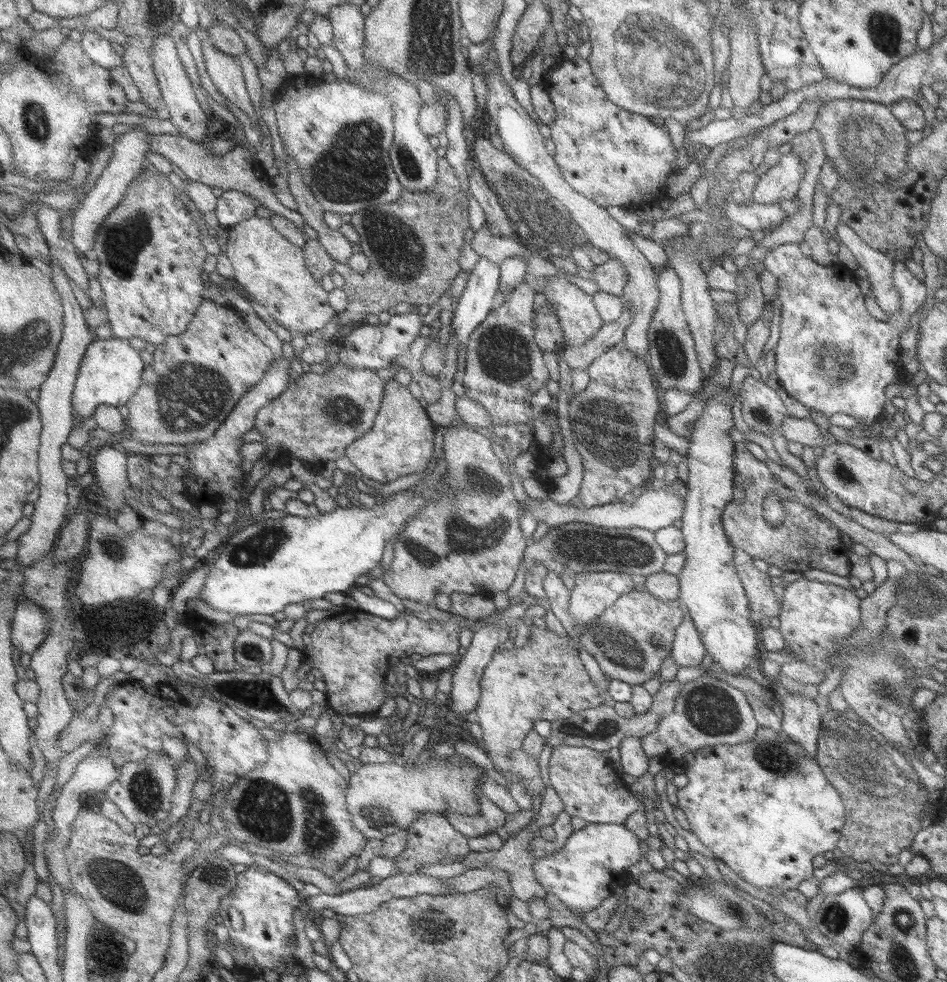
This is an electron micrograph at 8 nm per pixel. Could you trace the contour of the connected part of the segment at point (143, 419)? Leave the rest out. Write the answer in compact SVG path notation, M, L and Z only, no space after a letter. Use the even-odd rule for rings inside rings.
M210 299L198 309L188 331L169 336L154 354L154 364L146 368L142 386L127 404L132 438L145 445L190 446L210 439L276 362L272 348L252 331L242 313Z

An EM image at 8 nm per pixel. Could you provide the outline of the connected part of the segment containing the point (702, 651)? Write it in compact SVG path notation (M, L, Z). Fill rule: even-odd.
M684 610L684 619L676 627L671 648L671 657L679 667L700 666L706 656L706 647L700 638L694 621L688 615L688 611Z

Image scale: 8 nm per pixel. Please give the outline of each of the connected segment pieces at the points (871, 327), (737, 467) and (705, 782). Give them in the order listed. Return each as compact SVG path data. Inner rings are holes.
M782 244L770 250L763 259L764 268L778 281L778 293L782 313L780 314L780 340L774 348L776 355L776 374L778 382L790 396L833 419L835 414L846 414L856 418L862 425L872 425L879 420L886 404L886 388L894 382L903 380L904 374L900 361L900 334L910 328L910 318L918 312L925 302L926 288L903 262L896 264L896 284L902 284L900 309L889 316L888 321L872 317L863 302L854 272L838 265L824 266L802 254L799 244Z
M735 443L733 462L735 476L742 481L743 500L728 504L722 511L722 528L733 548L742 549L752 558L760 558L769 566L778 566L783 571L804 573L814 568L848 577L851 574L849 550L843 544L838 528L800 503L780 478L768 469L766 463L748 451L746 443ZM768 494L777 494L784 505L780 524L768 524L764 520L763 505Z
M757 728L756 735L751 742L745 744L734 744L733 746L708 746L702 751L698 750L694 756L694 762L685 764L684 774L688 777L688 784L677 790L678 808L686 814L686 820L690 823L690 832L698 837L710 852L714 853L717 861L724 862L730 870L734 870L744 882L752 884L754 888L766 892L768 896L782 896L787 890L798 887L802 880L812 879L815 867L812 860L818 855L833 851L837 847L841 832L845 826L845 806L840 793L826 781L821 767L815 758L807 756L807 753L800 747L800 744L793 742L786 734L775 732L768 728Z

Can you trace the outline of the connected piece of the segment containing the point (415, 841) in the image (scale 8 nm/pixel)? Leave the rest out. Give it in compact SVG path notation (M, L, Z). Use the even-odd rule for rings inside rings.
M430 812L424 815L417 824L409 829L409 845L399 857L395 858L396 866L402 874L416 874L422 872L422 868L430 864L455 863L472 852L469 844L470 838L459 832L454 824L451 824L450 817L438 812Z

